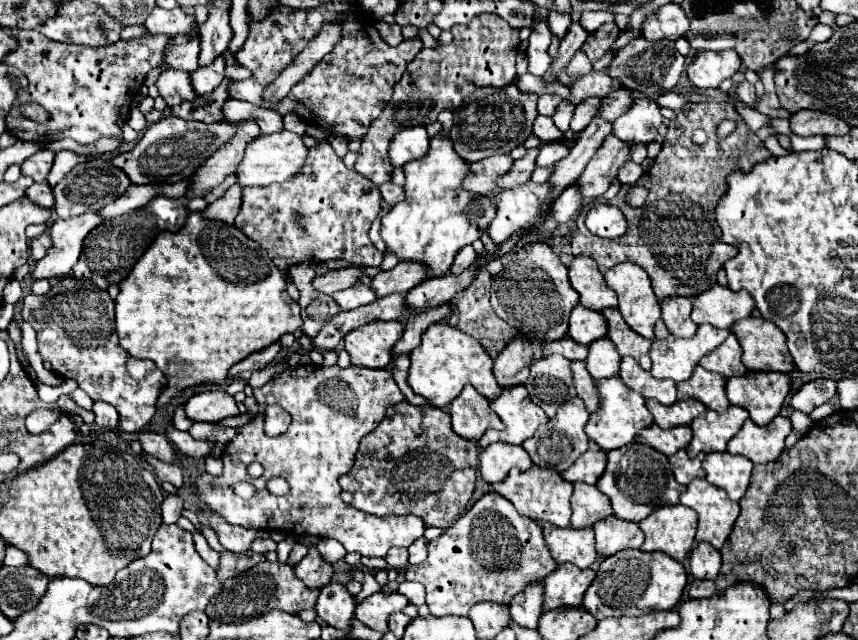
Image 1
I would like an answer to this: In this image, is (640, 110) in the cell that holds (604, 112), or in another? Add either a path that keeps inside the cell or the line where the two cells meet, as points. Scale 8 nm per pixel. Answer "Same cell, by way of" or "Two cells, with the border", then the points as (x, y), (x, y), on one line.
Two cells, with the border (612, 124), (615, 122), (615, 119), (619, 117), (619, 115), (623, 115), (623, 113), (625, 113), (625, 111), (633, 104), (634, 98), (636, 96)

